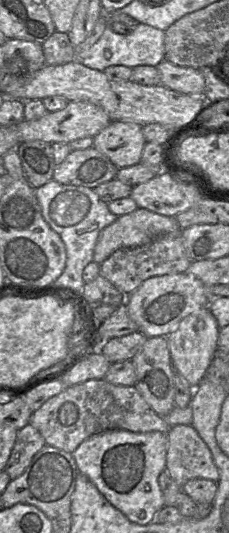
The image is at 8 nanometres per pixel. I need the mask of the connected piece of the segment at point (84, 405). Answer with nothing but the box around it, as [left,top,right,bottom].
[29,380,170,453]

